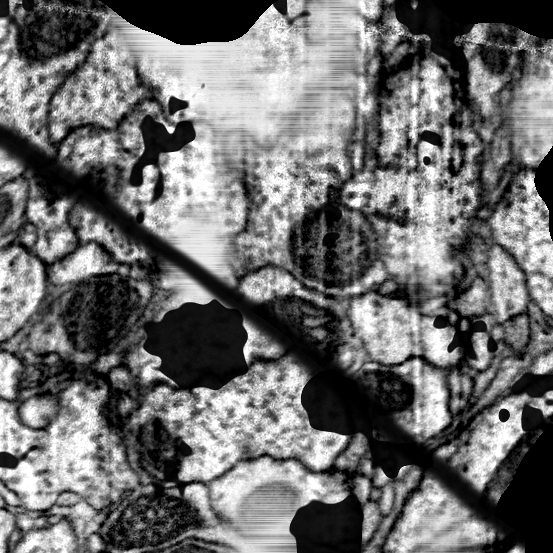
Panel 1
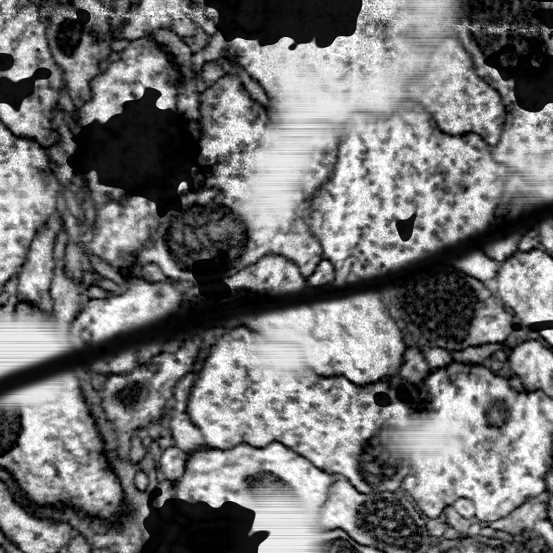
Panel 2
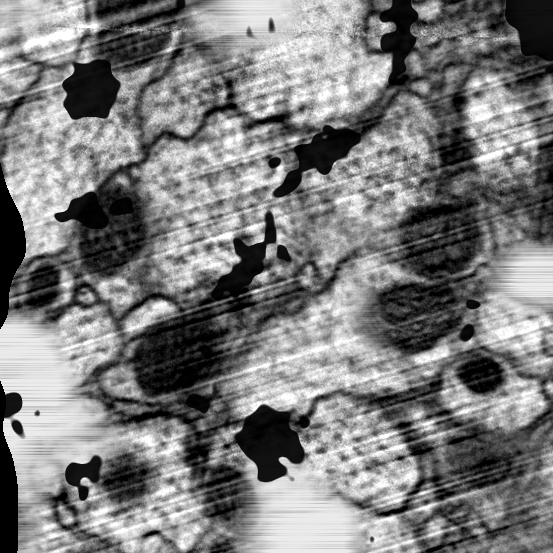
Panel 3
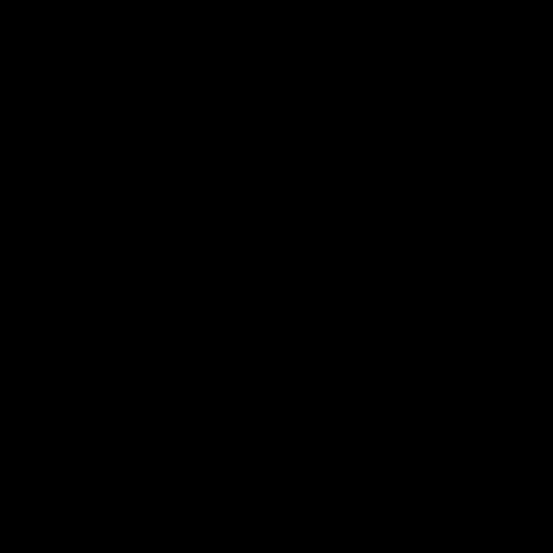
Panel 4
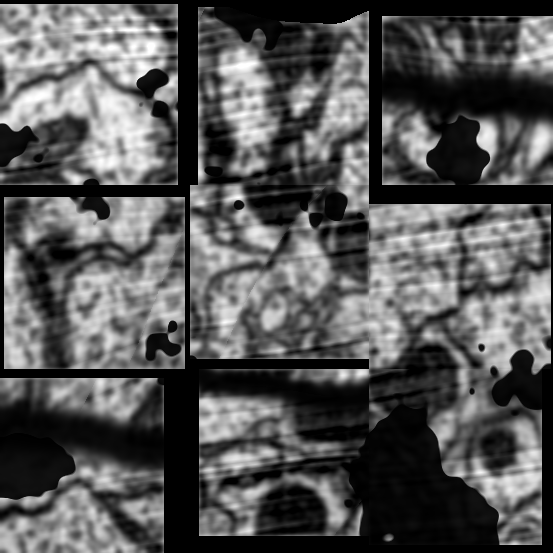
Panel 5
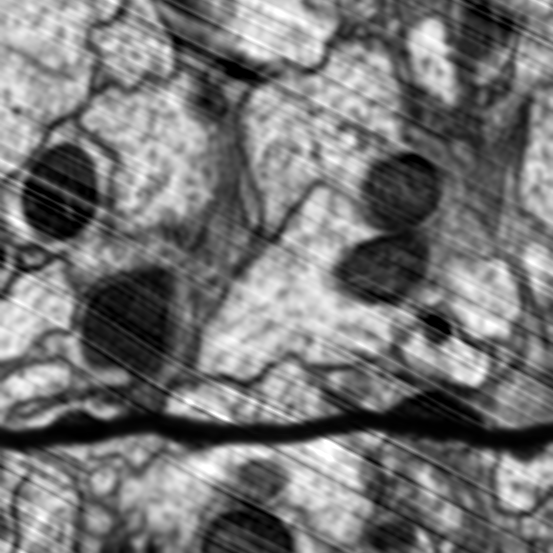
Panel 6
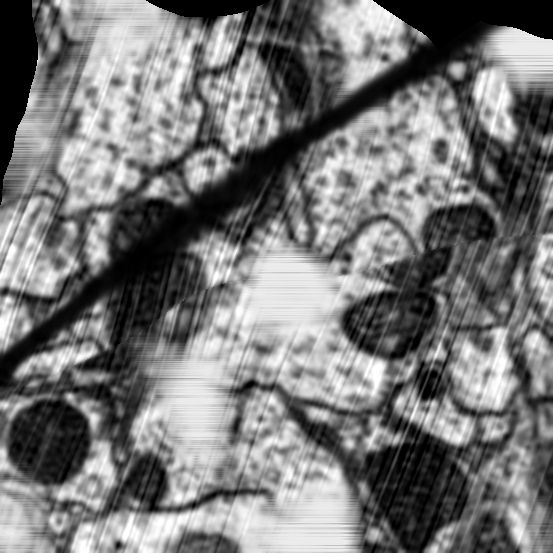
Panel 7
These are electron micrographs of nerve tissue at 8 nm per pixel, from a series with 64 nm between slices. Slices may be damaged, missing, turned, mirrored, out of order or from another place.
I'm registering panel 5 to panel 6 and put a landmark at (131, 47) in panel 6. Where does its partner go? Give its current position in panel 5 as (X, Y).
(503, 239)

